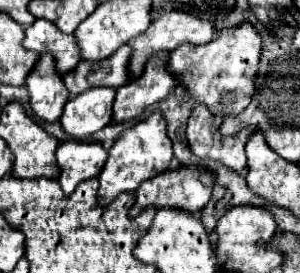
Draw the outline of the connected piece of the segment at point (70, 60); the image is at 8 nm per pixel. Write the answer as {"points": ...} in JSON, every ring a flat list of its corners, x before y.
{"points":[[36,20,30,28,26,28,24,46,38,54,54,54,60,74,74,70,74,66,78,66,78,62,82,60,78,44,74,42,74,34,62,34,62,30,54,26,54,22,46,20]]}

